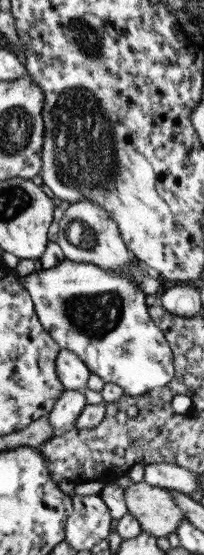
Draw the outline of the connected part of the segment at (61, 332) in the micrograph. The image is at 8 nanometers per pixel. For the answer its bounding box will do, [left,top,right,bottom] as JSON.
[20,258,175,396]

